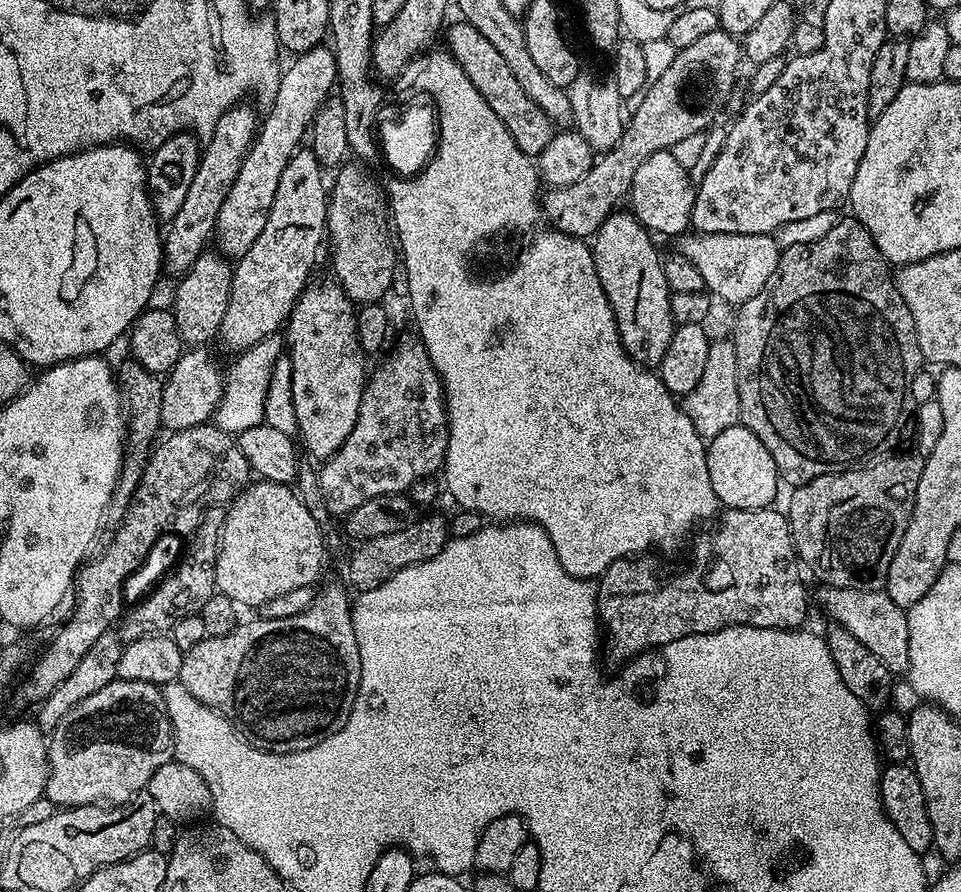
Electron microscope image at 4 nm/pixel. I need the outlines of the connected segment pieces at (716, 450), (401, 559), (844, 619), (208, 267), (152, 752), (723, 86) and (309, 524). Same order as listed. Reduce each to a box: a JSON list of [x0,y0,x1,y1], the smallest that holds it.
[[706,426,782,510],[348,514,450,592],[814,586,910,674],[170,251,232,346],[44,678,174,809],[543,28,742,239],[216,479,324,606]]

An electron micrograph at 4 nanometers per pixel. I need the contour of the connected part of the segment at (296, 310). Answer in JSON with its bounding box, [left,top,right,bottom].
[286,286,366,462]

